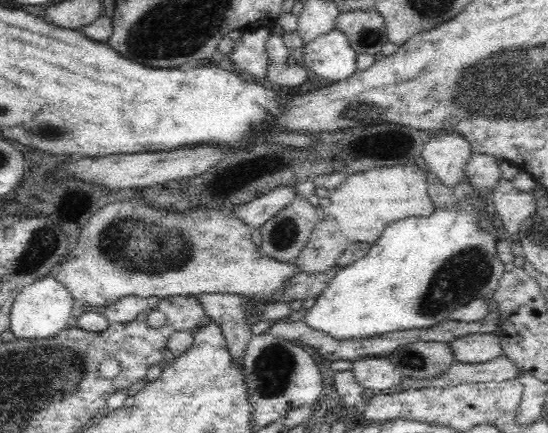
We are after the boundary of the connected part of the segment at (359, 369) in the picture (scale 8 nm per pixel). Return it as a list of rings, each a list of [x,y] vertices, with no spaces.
[[[362,357],[353,362],[354,378],[364,389],[388,390],[400,384],[403,375],[386,357]]]

